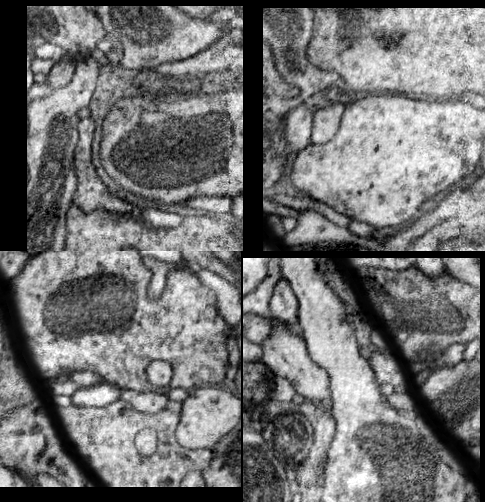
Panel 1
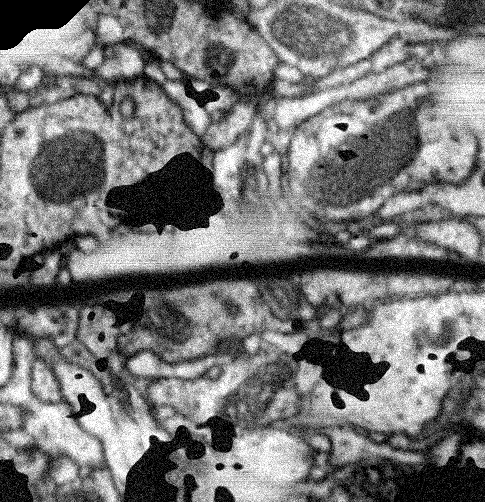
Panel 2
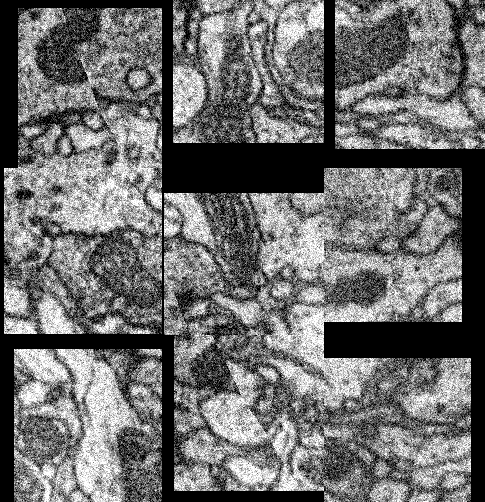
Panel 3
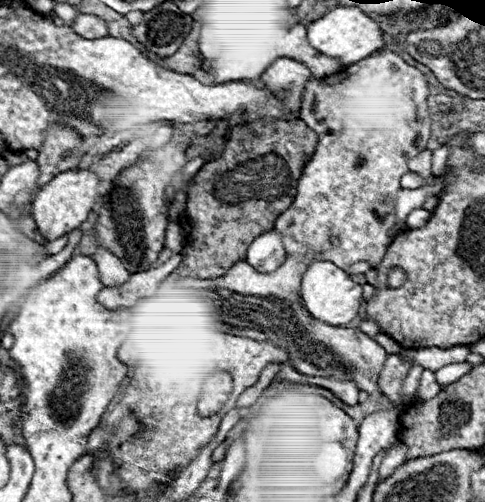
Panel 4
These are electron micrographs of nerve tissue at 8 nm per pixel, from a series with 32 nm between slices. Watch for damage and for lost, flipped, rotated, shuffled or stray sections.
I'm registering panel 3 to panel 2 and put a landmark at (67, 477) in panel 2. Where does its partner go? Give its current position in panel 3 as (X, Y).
(34, 401)

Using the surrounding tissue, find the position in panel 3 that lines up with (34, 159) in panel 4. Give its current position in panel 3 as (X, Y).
(218, 466)

